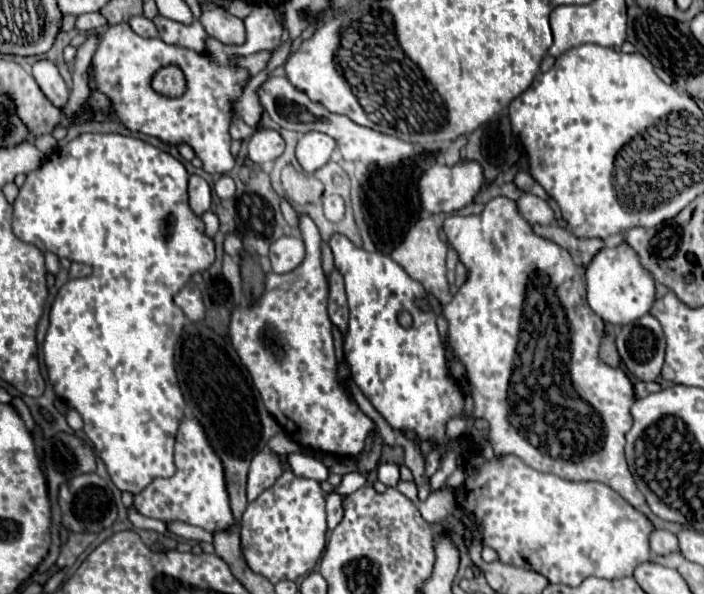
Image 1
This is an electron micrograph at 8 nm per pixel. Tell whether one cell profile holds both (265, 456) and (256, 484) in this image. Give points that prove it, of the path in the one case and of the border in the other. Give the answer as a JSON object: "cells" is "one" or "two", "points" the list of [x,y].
{"cells":"one","points":[[258,464]]}

